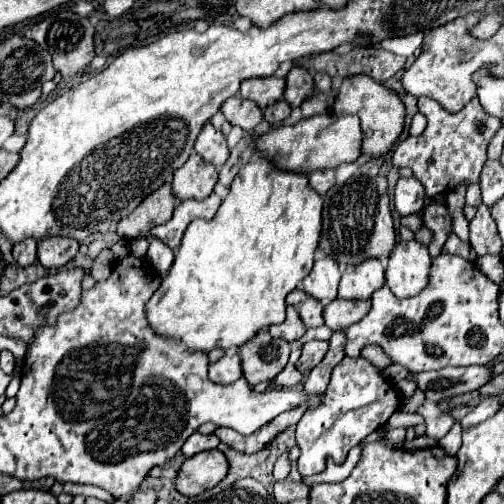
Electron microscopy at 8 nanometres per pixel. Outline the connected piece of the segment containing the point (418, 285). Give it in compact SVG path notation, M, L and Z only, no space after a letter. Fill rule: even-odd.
M410 240L400 242L390 254L390 262L386 268L386 286L398 298L416 296L430 282L432 256L428 246Z

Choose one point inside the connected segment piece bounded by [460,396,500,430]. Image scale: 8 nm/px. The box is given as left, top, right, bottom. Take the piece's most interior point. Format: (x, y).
(489, 406)

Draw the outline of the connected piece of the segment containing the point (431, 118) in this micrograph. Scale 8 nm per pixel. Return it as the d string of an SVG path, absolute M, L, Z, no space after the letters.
M418 98L418 110L426 116L428 126L420 136L410 136L398 144L392 154L394 168L412 168L414 176L424 184L426 196L450 192L460 184L478 182L486 162L486 148L496 130L502 126L500 118L484 112L478 98L472 98L460 112L450 114L432 98Z

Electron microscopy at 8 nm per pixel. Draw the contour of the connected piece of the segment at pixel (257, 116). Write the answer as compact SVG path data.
M228 98L222 108L220 108L226 116L226 120L232 124L232 126L240 126L242 130L254 130L262 120L264 120L264 114L262 110L252 102L252 100L244 100L244 98Z

